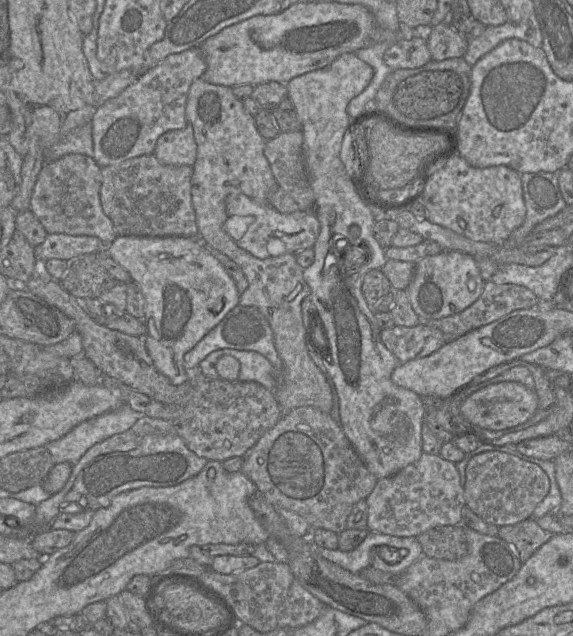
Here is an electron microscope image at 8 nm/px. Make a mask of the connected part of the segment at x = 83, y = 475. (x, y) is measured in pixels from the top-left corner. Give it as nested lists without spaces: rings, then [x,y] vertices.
[[[143,416],[129,430],[92,446],[73,466],[65,486],[36,506],[33,535],[50,527],[62,507],[78,503],[96,511],[108,507],[118,494],[141,487],[180,484],[201,472],[208,460],[188,449],[173,421]]]

